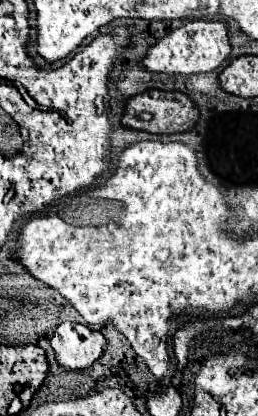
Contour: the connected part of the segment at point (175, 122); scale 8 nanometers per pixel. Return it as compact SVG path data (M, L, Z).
M145 91L135 97L131 97L125 105L125 113L121 117L121 125L135 131L147 131L155 135L171 135L171 133L183 133L193 129L193 121L197 121L197 107L193 101L189 101L187 95L181 91Z

